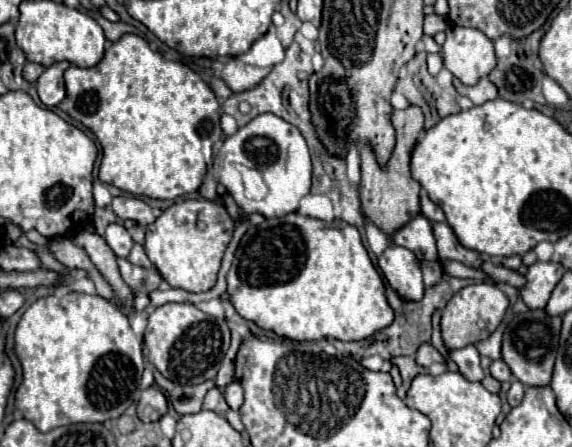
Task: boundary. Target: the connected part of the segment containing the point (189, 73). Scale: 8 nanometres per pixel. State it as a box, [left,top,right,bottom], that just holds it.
[59,34,223,200]

